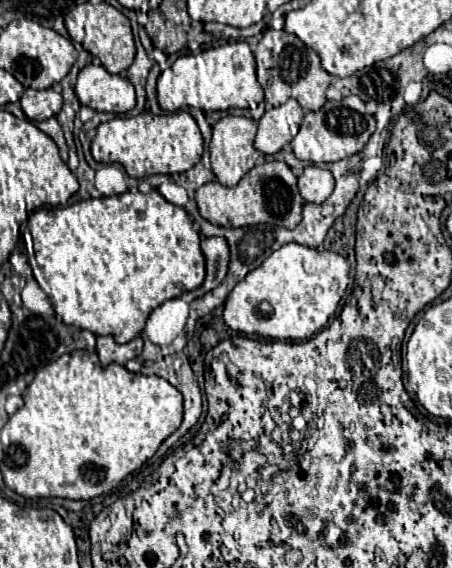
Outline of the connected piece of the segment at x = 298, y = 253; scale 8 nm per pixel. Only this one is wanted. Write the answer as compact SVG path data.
M284 244L280 250L270 254L256 270L246 274L224 304L224 322L238 332L260 334L274 340L308 340L322 330L328 318L336 312L336 306L348 286L348 262L332 250L314 250L302 244Z

